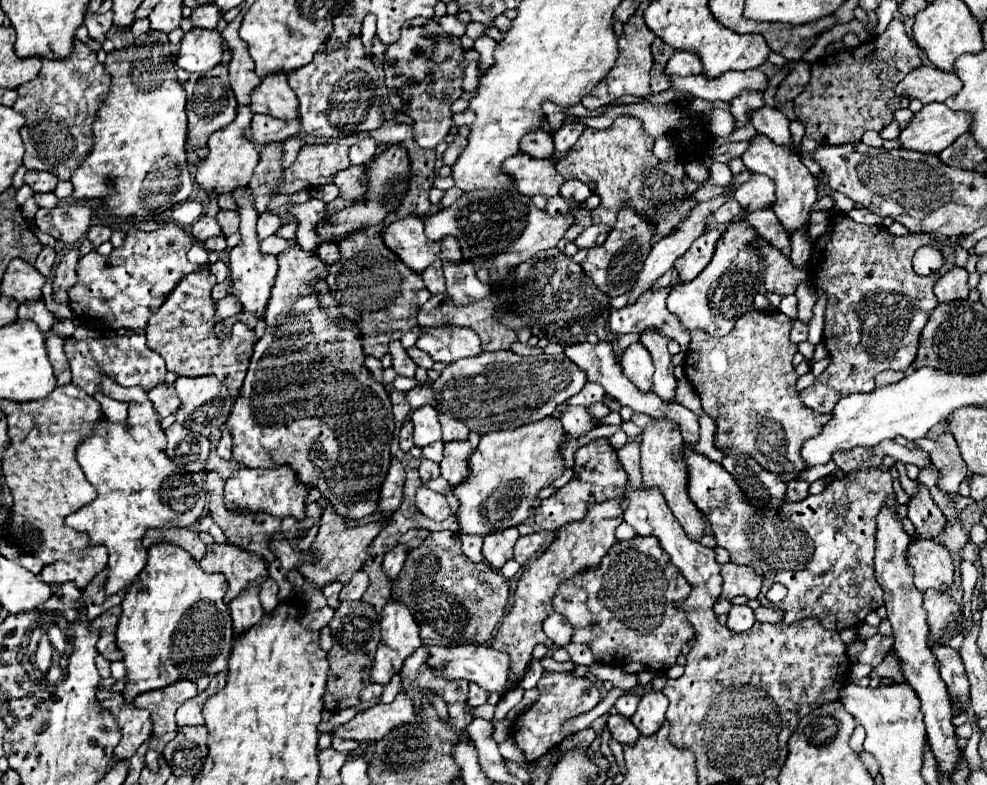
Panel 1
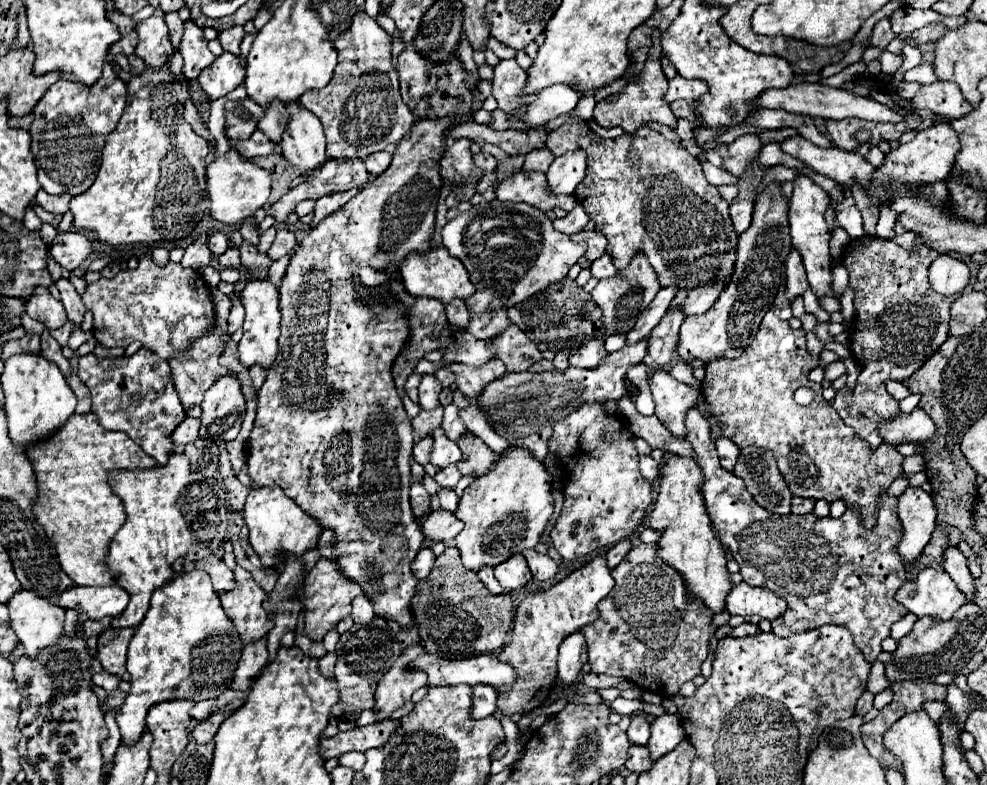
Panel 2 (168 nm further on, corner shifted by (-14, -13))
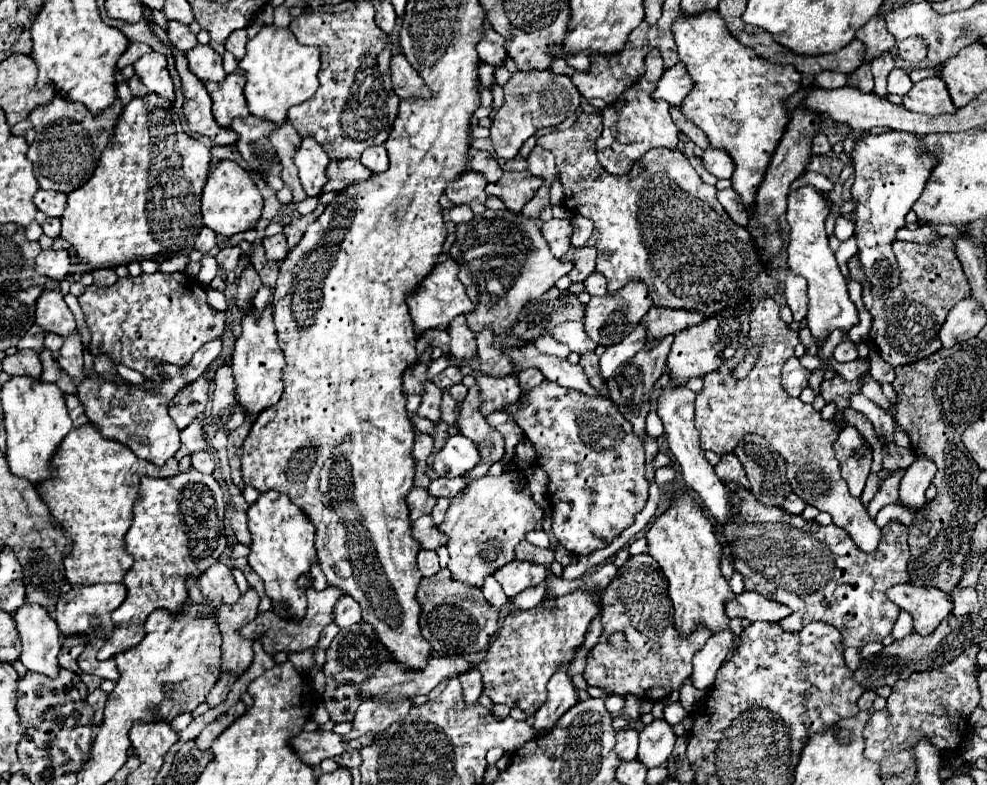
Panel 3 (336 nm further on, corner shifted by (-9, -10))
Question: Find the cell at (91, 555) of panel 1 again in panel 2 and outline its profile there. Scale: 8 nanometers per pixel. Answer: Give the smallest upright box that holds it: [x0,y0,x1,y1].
[58,586,128,620]

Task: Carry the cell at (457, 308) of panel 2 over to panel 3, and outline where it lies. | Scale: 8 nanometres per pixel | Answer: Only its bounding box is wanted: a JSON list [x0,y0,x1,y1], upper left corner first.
[449,317,477,365]

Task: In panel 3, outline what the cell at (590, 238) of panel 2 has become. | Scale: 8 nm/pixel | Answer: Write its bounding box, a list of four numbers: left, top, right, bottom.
[565,247,595,283]

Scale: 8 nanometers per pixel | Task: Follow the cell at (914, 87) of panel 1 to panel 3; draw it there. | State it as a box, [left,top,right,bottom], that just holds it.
[903,77,955,115]

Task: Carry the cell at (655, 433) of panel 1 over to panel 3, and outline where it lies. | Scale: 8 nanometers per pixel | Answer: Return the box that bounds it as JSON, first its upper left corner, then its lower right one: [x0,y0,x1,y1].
[647,491,735,637]

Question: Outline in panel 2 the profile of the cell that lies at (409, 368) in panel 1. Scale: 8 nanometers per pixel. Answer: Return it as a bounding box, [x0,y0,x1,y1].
[418,374,442,410]

